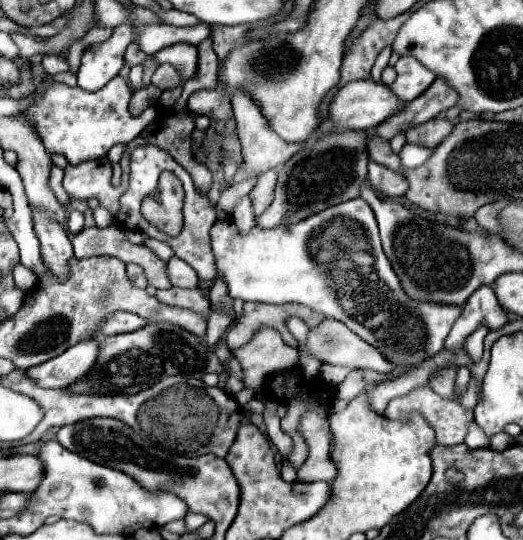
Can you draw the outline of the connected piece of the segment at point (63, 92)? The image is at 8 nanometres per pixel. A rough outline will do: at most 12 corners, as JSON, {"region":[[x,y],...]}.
{"region":[[115,76],[87,92],[37,86],[19,114],[49,154],[69,164],[105,158],[155,120],[127,110]]}

